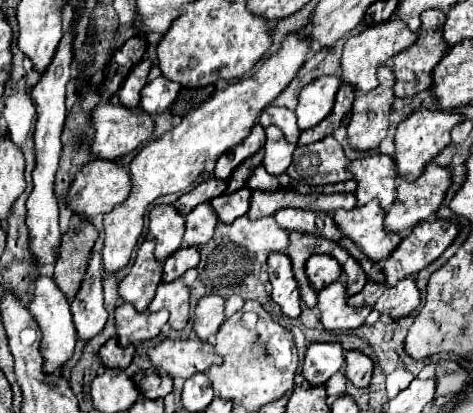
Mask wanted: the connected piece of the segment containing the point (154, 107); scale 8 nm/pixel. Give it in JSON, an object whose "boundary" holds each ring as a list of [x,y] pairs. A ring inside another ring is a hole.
{"boundary":[[[159,76],[155,78],[151,84],[147,84],[143,90],[141,90],[141,102],[139,102],[139,108],[143,112],[147,112],[149,116],[155,116],[155,114],[163,114],[171,104],[173,100],[177,98],[177,92],[179,92],[179,84]]]}

